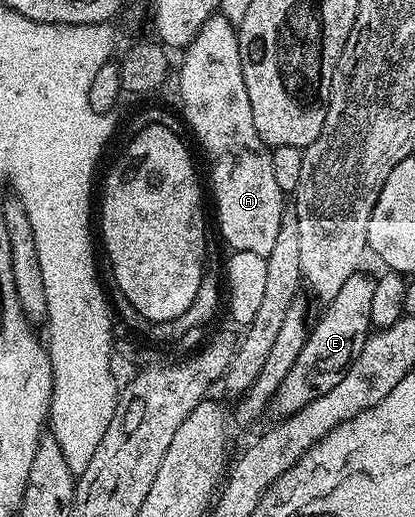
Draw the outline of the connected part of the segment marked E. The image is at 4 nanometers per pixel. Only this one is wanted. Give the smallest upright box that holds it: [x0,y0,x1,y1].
[272,269,376,417]

